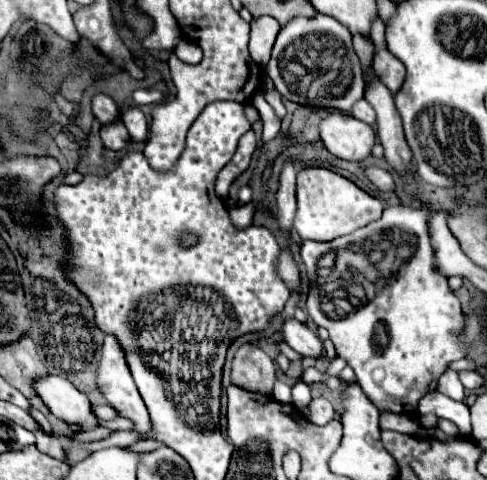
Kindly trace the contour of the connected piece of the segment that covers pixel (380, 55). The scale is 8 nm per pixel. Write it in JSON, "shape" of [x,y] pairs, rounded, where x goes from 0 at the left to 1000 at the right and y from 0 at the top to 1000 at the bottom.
{"shape":[[[780,102],[768,110],[768,144],[772,144],[772,156],[780,160],[780,169],[805,194],[813,194],[834,165],[834,140],[797,102]]]}

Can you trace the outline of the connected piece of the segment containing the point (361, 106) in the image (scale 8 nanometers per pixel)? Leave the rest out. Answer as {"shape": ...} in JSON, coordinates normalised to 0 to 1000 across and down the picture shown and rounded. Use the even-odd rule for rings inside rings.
{"shape":[[[739,206],[735,219],[727,219],[723,240],[727,240],[731,248],[756,256],[756,260],[768,260],[768,256],[772,256],[772,235],[768,235],[768,227],[760,223],[760,215],[756,215],[752,206]]]}

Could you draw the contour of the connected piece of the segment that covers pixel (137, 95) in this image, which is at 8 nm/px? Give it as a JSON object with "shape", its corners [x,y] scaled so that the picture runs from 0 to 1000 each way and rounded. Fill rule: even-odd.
{"shape":[[[281,185],[273,194],[273,213],[277,219],[304,219],[329,213],[337,206],[333,192],[308,185]]]}

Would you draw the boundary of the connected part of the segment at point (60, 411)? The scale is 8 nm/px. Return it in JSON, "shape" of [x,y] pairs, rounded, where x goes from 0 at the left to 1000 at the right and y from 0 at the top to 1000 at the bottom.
{"shape":[[[94,781],[70,794],[74,819],[99,844],[99,852],[140,885],[160,885],[168,898],[201,890],[201,869],[189,856],[181,827],[160,815],[140,790],[119,781]]]}

